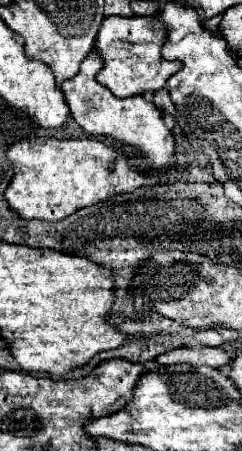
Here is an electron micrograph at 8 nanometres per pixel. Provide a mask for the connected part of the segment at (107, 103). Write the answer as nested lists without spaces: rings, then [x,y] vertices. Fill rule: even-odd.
[[[92,51],[82,63],[76,77],[66,79],[60,85],[60,91],[64,93],[64,99],[70,107],[70,115],[74,121],[90,135],[104,135],[116,141],[122,141],[126,145],[134,145],[142,151],[142,161],[150,167],[162,167],[174,161],[174,137],[164,125],[164,119],[156,105],[152,101],[146,101],[142,95],[118,99],[112,95],[110,89],[100,85],[96,81],[96,73],[102,69],[104,59]]]

